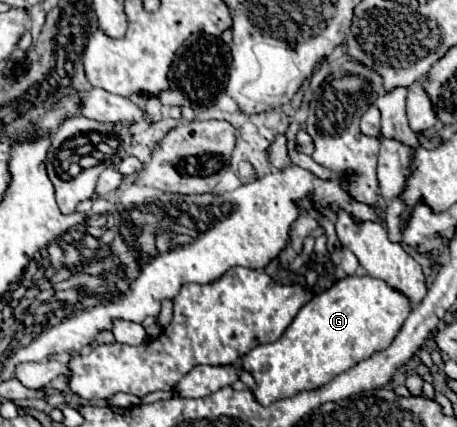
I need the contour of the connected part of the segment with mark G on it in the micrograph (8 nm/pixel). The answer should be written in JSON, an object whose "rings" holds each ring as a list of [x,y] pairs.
{"rings":[[[347,276],[335,282],[297,312],[279,340],[257,346],[243,356],[243,368],[253,374],[257,384],[253,388],[255,400],[261,406],[269,406],[275,400],[325,386],[335,376],[351,370],[351,366],[385,350],[397,336],[409,310],[409,300],[383,280]]]}

